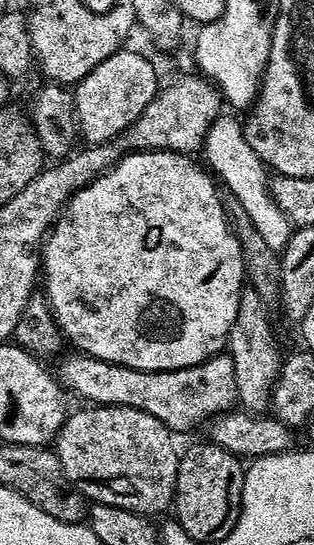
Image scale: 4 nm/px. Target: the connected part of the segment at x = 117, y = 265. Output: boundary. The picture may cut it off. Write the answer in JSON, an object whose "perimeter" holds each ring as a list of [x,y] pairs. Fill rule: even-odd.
{"perimeter":[[[131,151],[110,171],[105,172],[103,176],[97,176],[91,184],[74,193],[65,208],[58,213],[58,219],[54,221],[54,227],[50,229],[40,252],[40,272],[44,280],[46,276],[44,295],[50,311],[54,314],[54,321],[57,322],[63,337],[78,347],[75,349],[79,353],[136,370],[171,372],[177,368],[196,366],[210,356],[219,355],[227,347],[230,327],[236,318],[244,287],[242,251],[234,237],[234,231],[230,229],[230,222],[226,219],[219,189],[214,189],[215,181],[211,173],[201,163],[193,164],[190,160],[193,159],[189,155],[180,152]]]}

